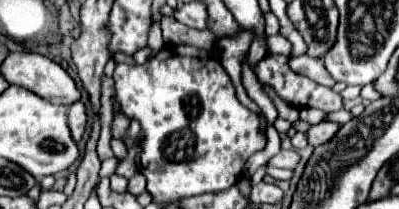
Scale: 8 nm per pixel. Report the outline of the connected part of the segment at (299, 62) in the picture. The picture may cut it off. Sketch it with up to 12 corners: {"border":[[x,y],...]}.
{"border":[[309,55],[291,59],[293,71],[333,87],[335,79],[323,59]]}

